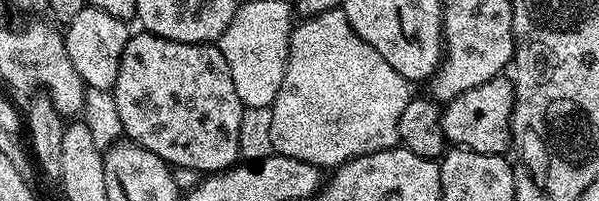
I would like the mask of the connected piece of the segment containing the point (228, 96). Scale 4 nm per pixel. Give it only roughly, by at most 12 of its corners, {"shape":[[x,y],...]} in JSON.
{"shape":[[133,33],[123,133],[205,175],[241,157],[219,45]]}

